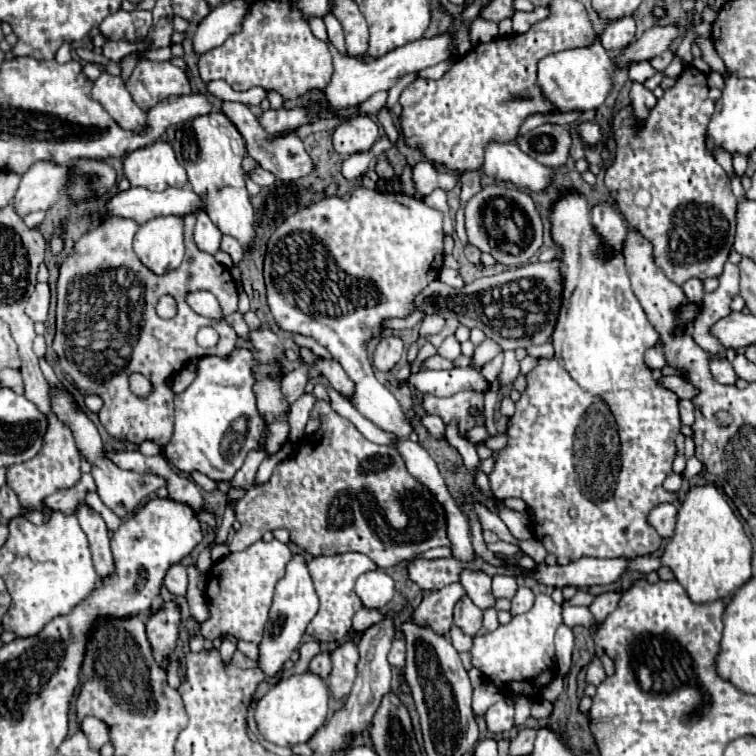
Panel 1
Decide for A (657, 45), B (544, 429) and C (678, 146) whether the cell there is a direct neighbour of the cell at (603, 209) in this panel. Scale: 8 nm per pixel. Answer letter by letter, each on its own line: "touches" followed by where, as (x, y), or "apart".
A: apart
B: touches (600, 234)
C: touches (619, 212)

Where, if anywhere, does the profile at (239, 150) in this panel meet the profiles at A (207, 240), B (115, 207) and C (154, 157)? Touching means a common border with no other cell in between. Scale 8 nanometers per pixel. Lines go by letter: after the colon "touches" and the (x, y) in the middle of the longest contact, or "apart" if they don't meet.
A: touches (213, 221)
B: touches (198, 195)
C: touches (180, 163)

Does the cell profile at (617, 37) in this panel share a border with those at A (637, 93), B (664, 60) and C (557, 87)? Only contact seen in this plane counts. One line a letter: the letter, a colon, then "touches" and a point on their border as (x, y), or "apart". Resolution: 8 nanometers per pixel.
A: apart
B: apart
C: touches (604, 46)

